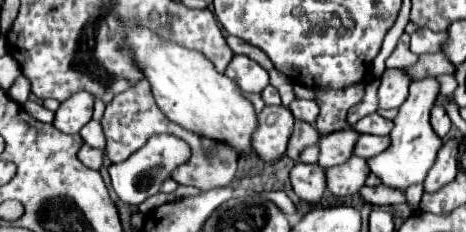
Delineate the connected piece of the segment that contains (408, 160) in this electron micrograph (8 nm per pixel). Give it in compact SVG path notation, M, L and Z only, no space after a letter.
M425 76L425 80L411 82L409 96L401 104L399 114L393 120L395 128L391 130L391 146L385 152L381 152L379 156L367 160L371 172L377 174L385 186L405 190L411 184L423 182L429 168L435 164L437 150L441 146L441 138L433 132L433 128L429 124L429 114L431 114L435 100L437 100L437 94L439 94L439 82L433 76Z

